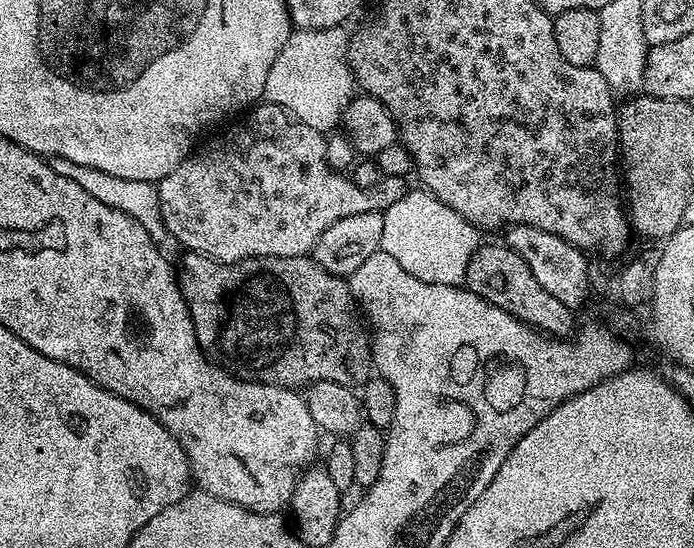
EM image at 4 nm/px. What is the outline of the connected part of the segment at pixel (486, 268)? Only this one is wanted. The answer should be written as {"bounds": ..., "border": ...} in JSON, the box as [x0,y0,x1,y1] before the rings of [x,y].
{"bounds":[463,243,573,338],"border":[[[507,243],[487,244],[477,248],[468,260],[463,279],[468,291],[506,310],[537,332],[553,338],[567,337],[573,331],[573,309],[562,306],[558,298],[553,298],[547,290],[542,290],[542,285],[535,280],[534,274],[530,274],[530,266],[526,266],[526,262],[522,262],[522,258],[518,258],[518,254],[514,254],[514,250],[509,248]]]}

